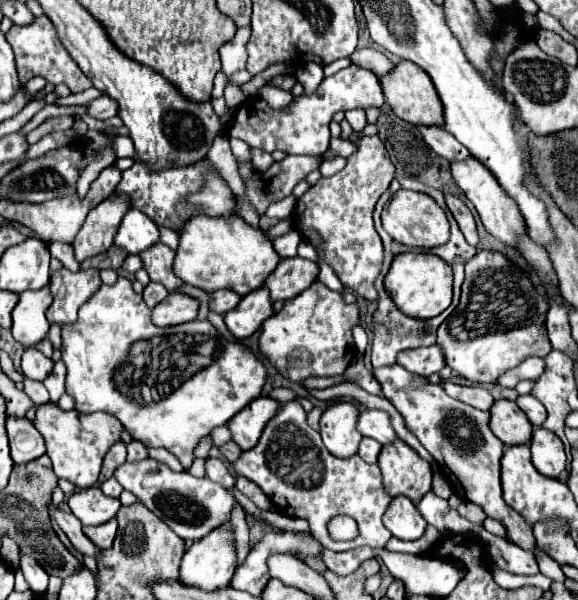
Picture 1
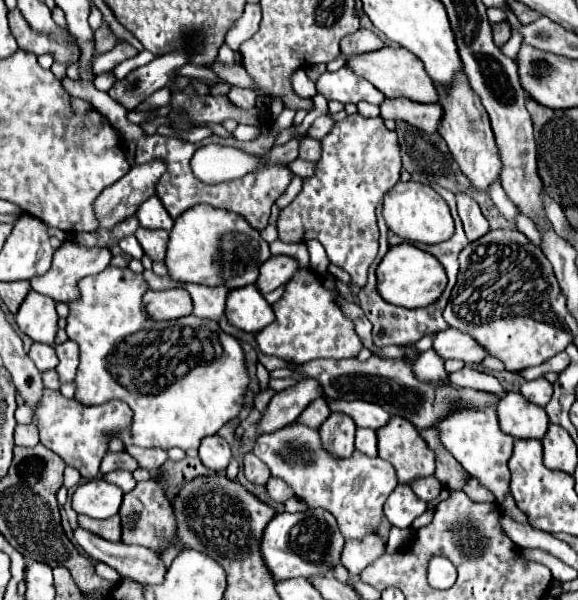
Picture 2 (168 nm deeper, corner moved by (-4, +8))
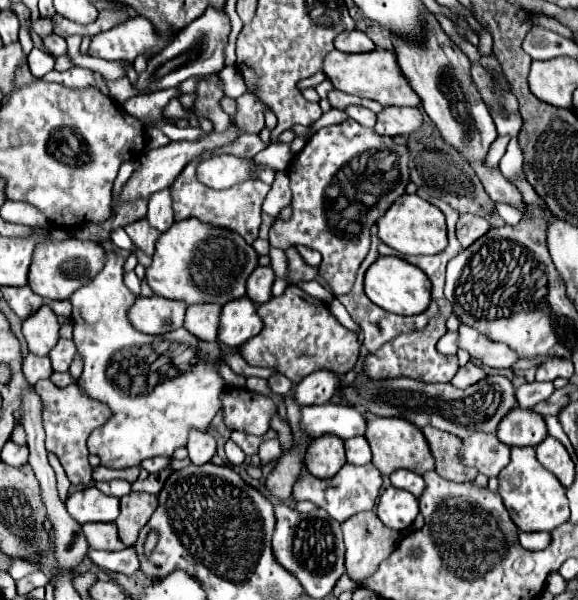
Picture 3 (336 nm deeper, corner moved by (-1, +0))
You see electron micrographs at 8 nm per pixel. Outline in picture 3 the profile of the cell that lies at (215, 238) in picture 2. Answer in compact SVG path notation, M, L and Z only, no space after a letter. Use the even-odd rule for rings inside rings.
M199 219L175 221L161 233L153 263L145 269L145 281L155 295L183 301L185 305L215 303L225 305L245 297L245 281L257 267L257 253L235 231L201 223Z

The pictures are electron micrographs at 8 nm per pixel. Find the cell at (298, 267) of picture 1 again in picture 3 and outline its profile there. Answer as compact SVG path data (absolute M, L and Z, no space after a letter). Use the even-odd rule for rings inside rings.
M257 267L251 277L247 279L247 297L255 303L261 305L271 299L271 285L275 281L275 273L271 267Z

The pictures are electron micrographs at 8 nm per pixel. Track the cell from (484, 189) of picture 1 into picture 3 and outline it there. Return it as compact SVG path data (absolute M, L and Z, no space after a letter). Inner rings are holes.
M429 11L427 29L431 29L431 33L427 33L427 45L411 45L411 41L399 41L399 37L391 37L393 47L397 51L399 67L409 79L413 91L421 97L427 115L437 125L443 139L449 145L455 145L455 149L459 149L459 153L467 161L483 159L489 151L489 145L497 139L497 129L485 101L479 97L479 91L471 81L471 61L443 33L439 21Z

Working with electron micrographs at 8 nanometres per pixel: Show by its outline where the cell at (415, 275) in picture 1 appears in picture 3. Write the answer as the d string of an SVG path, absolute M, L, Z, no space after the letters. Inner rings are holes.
M379 257L365 273L365 293L375 305L395 315L417 315L431 303L431 283L427 275L401 257Z

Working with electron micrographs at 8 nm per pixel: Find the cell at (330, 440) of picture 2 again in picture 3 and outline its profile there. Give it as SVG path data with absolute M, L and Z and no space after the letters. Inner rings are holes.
M325 435L313 439L305 453L305 467L313 477L331 479L345 465L345 449L343 441L335 435Z

